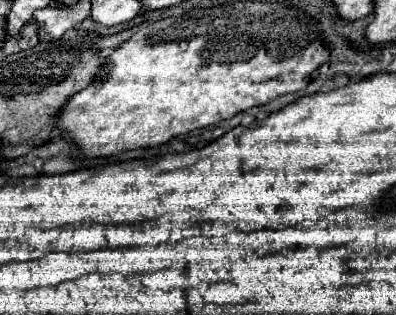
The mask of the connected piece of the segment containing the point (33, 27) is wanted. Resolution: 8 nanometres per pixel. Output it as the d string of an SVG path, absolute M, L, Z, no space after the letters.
M31 19L21 30L21 37L28 41L32 46L39 42L38 24L34 19Z

